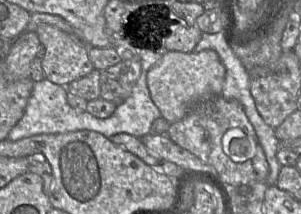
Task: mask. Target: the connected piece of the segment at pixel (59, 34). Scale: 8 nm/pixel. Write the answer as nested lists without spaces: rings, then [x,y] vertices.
[[[39,25],[35,32],[45,50],[41,63],[45,79],[67,89],[71,82],[94,70],[88,47],[78,38],[52,25]]]

